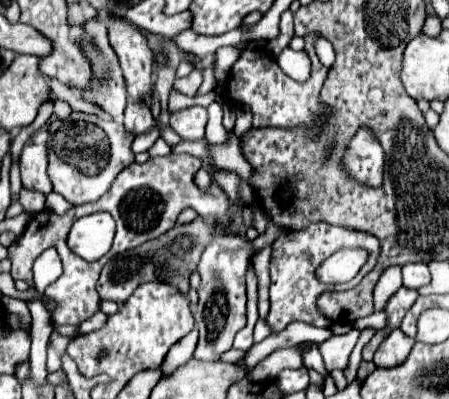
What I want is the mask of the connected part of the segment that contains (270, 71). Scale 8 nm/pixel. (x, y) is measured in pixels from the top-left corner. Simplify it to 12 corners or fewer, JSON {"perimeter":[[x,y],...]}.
{"perimeter":[[263,48],[243,50],[225,94],[251,108],[253,128],[306,126],[331,114],[321,102],[327,68],[285,76]]}

